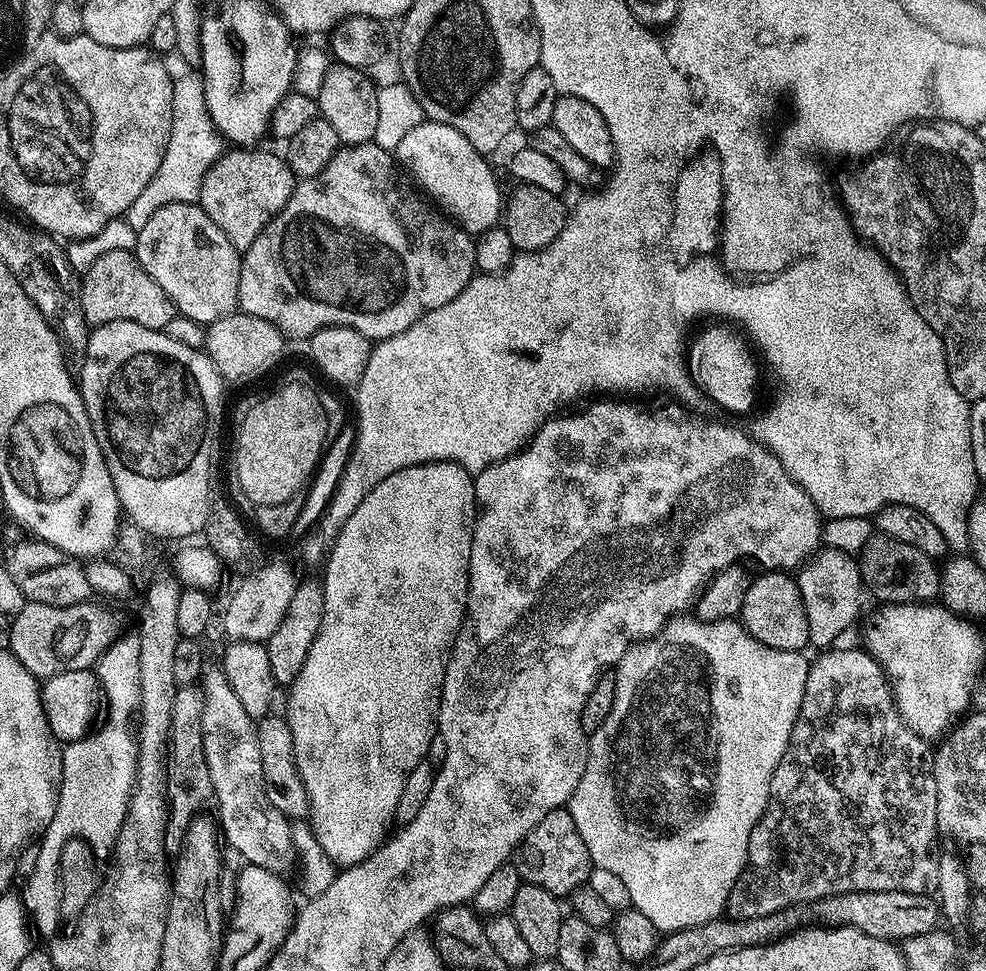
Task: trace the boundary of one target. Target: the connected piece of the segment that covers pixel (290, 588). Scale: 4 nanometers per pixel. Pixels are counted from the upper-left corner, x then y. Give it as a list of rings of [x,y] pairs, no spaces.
[[[280,562],[263,563],[247,573],[233,592],[226,610],[223,609],[223,628],[225,637],[232,642],[254,641],[265,643],[273,636],[285,617],[294,590],[298,587],[293,572]]]

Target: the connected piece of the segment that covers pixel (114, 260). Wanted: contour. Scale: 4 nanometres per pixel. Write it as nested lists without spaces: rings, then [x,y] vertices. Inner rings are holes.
[[[110,250],[110,254],[102,254],[102,258],[98,258],[90,270],[83,272],[78,291],[82,314],[89,326],[121,320],[163,330],[166,322],[178,314],[166,290],[162,290],[162,286],[158,286],[158,282],[154,282],[146,270],[142,270],[135,251]]]

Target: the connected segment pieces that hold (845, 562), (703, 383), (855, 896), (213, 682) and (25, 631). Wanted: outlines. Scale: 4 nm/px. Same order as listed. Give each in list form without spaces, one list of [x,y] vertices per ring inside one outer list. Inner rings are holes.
[[[821,547],[807,564],[799,569],[795,577],[808,619],[808,643],[816,650],[828,650],[836,639],[851,626],[860,612],[860,565],[853,555],[842,550]]]
[[[731,323],[708,324],[686,344],[686,372],[717,404],[728,412],[748,412],[756,396],[756,379],[760,372],[752,361],[752,348],[744,341],[745,333],[731,328]]]
[[[847,892],[815,901],[810,911],[820,919],[817,921],[857,928],[872,938],[893,942],[903,942],[918,934],[937,931],[942,920],[939,903],[923,892]]]
[[[205,667],[202,691],[202,744],[206,750],[206,767],[210,770],[214,808],[220,811],[219,831],[223,839],[224,836],[228,839],[229,846],[241,856],[244,864],[288,874],[296,860],[298,864],[298,849],[288,817],[278,810],[278,806],[274,806],[274,802],[270,802],[266,794],[256,724],[246,714],[238,694],[234,694],[223,667]]]
[[[93,602],[78,606],[46,606],[25,603],[22,614],[14,618],[8,636],[10,650],[38,678],[62,674],[66,670],[91,669],[114,639],[112,616]]]

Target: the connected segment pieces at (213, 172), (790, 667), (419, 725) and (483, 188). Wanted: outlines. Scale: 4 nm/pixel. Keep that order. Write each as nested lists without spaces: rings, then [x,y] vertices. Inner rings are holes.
[[[228,150],[220,155],[205,175],[198,201],[214,226],[230,238],[241,254],[252,245],[254,238],[258,238],[258,234],[262,234],[272,217],[283,210],[286,202],[290,202],[290,194],[298,183],[283,155],[256,151],[260,150]]]
[[[681,614],[669,620],[657,636],[629,648],[620,663],[615,665],[614,706],[606,722],[602,722],[602,726],[591,733],[586,770],[566,807],[570,818],[574,818],[574,826],[578,826],[578,834],[582,834],[582,842],[586,842],[586,850],[590,850],[593,865],[618,874],[626,890],[630,890],[631,907],[642,910],[642,914],[646,914],[646,918],[650,918],[650,922],[654,922],[661,933],[705,924],[717,919],[727,909],[730,890],[748,862],[748,843],[752,831],[768,809],[772,775],[778,762],[782,762],[782,754],[790,742],[794,722],[800,713],[808,677],[808,664],[804,655],[803,651],[774,650],[758,642],[744,629],[739,619],[707,624],[691,615]]]
[[[432,460],[428,464],[403,468],[390,474],[390,478],[378,482],[378,486],[374,486],[374,490],[370,490],[370,494],[362,498],[358,510],[354,510],[354,514],[346,518],[332,551],[326,557],[326,563],[322,568],[324,571],[322,626],[320,633],[314,638],[314,646],[310,646],[310,654],[298,678],[290,685],[289,692],[292,693],[288,696],[286,719],[294,734],[298,768],[312,802],[310,827],[316,834],[316,841],[323,846],[324,853],[337,865],[347,866],[362,862],[375,848],[384,843],[396,819],[396,807],[398,798],[402,794],[402,786],[406,786],[406,778],[410,778],[410,770],[414,770],[414,766],[418,766],[426,759],[430,742],[438,735],[436,719],[440,713],[448,655],[452,653],[464,617],[468,614],[468,567],[472,530],[476,523],[477,511],[473,473],[467,472],[455,460]]]
[[[425,119],[403,135],[394,156],[405,169],[408,167],[412,171],[411,179],[417,185],[421,184],[423,195],[433,196],[435,207],[465,232],[485,234],[501,223],[506,200],[503,195],[500,197],[500,184],[491,166],[484,161],[487,160],[485,153],[474,150],[474,146],[470,146],[454,126]]]

